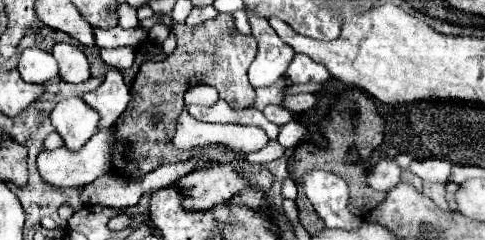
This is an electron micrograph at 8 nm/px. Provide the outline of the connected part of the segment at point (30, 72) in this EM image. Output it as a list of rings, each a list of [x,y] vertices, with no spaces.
[[[38,48],[24,50],[16,68],[20,72],[20,78],[32,84],[46,84],[58,78],[56,58],[50,52],[44,52]]]

